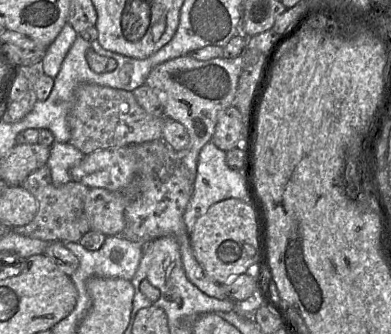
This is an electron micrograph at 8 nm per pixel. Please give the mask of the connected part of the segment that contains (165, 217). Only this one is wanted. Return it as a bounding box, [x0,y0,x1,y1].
[70,139,228,300]

